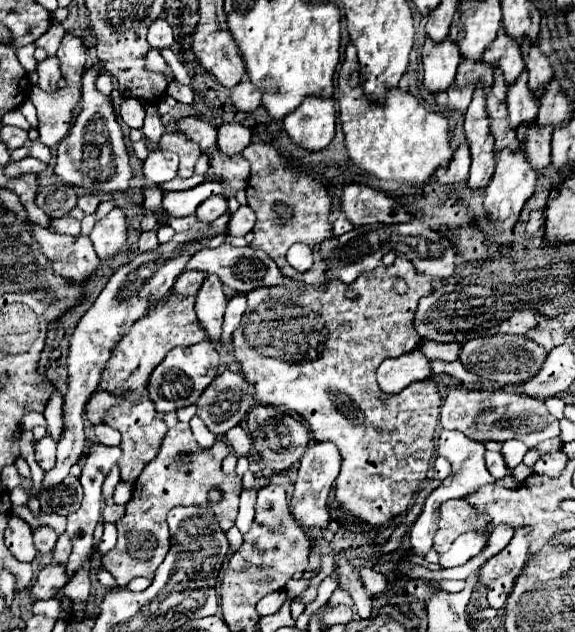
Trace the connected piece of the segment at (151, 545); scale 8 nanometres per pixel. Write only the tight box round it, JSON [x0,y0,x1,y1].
[103,423,242,587]

